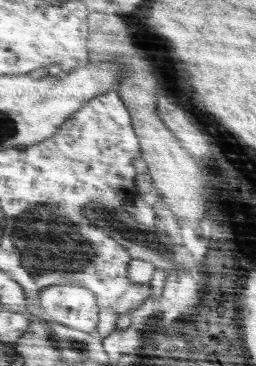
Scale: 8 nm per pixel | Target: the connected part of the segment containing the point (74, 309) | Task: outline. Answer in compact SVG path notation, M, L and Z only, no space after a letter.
M56 285L42 290L39 304L51 321L95 334L100 308L89 290Z

